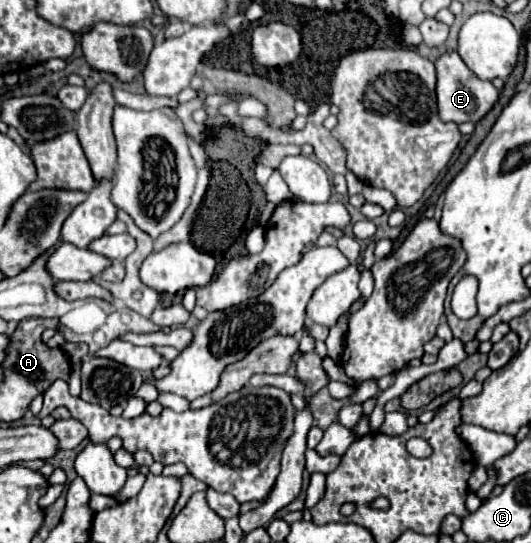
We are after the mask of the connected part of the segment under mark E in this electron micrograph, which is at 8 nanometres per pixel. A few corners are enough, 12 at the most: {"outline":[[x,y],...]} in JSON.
{"outline":[[457,52],[437,58],[443,122],[479,122],[497,102]]}

